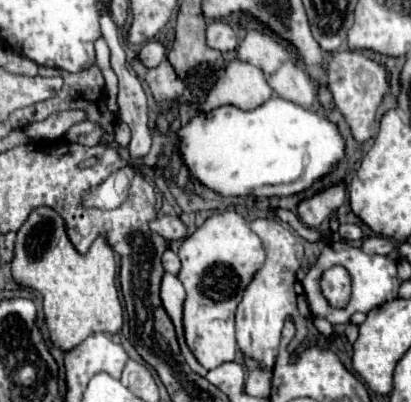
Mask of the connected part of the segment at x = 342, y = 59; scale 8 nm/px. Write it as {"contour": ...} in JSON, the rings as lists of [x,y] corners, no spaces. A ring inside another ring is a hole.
{"contour":[[[338,51],[332,55],[328,63],[328,89],[334,95],[334,103],[340,109],[340,113],[346,117],[352,135],[356,141],[364,143],[374,135],[374,125],[378,107],[382,105],[386,93],[390,91],[390,75],[386,65],[366,57],[362,51]]]}

